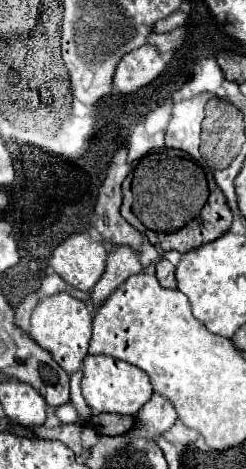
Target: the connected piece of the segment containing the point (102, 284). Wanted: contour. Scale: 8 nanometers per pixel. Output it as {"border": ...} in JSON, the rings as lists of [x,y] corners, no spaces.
{"border":[[[125,246],[115,248],[107,258],[107,268],[105,268],[103,276],[91,288],[89,300],[91,300],[93,308],[97,310],[107,300],[107,296],[111,296],[111,292],[115,292],[129,276],[139,274],[139,272],[141,272],[139,256],[131,248],[125,248]]]}

